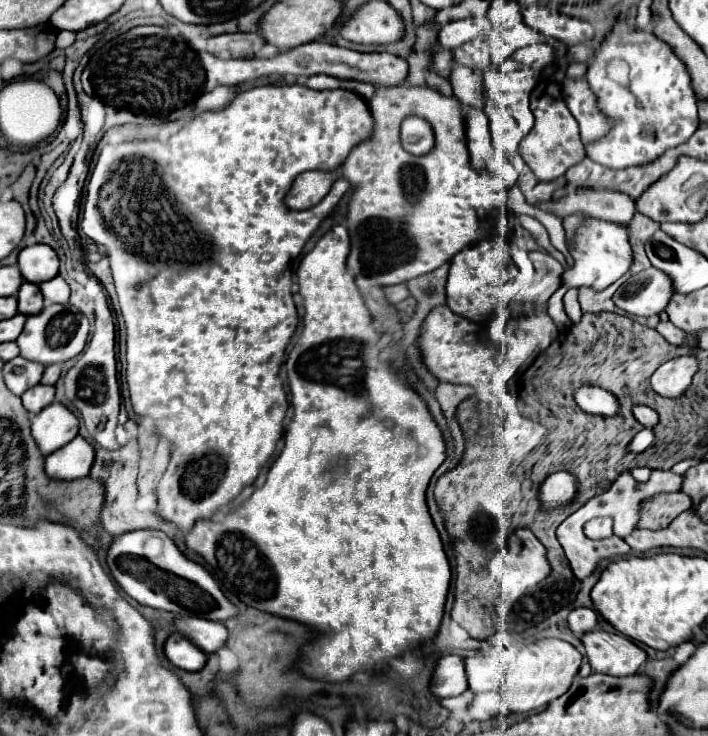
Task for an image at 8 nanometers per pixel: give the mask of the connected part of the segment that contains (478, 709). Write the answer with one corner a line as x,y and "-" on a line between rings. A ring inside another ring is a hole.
496,690
476,694
476,698
470,704
470,712
476,720
490,720
494,716
506,716
508,714
508,710
502,702
502,694
498,694

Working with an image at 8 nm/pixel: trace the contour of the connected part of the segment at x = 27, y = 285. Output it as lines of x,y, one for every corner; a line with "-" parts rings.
24,282
18,292
18,312
24,316
38,314
42,310
42,294
40,288
32,282

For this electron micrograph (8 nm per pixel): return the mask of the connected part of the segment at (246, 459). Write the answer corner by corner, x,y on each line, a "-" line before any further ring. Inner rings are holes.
292,84
292,86
260,86
260,88
240,92
226,108
216,112
202,112
200,116
196,116
178,134
168,138
166,144
156,140
124,144
122,142
124,125
121,128
109,130
115,132
114,138
107,144
103,144
98,162
92,170
92,180
88,184
88,198
86,198
86,208
90,212
84,214
82,230
88,238
102,244
110,258
110,268
112,268
120,310
122,310
122,316
126,322
126,334
128,334
126,336
126,362
128,362
126,378
128,378
132,408
138,416
154,418
158,434
172,442
170,466
156,486
158,514
166,522
174,524
176,528
190,530
198,520
210,520
222,506
232,502
246,486
252,486
260,470
268,464
276,442
282,438
282,420
288,408
288,400
282,390
280,364
282,364
282,356
286,352
288,340
296,330
298,316
296,316
296,306
290,292
290,286
292,286
290,276
280,276
280,274
288,268
288,262
292,260
292,256
298,256
302,252
306,240
312,236
318,224
334,210
334,206
338,204
338,200
342,198
342,194
348,190
350,184
344,178
336,178
330,192
316,206
300,212
290,210
284,204
284,196
298,174
306,170
336,170
342,165
345,160
338,160
338,158
348,158
350,150
372,132
372,116
366,102
350,90
342,90
342,88
312,90
300,84

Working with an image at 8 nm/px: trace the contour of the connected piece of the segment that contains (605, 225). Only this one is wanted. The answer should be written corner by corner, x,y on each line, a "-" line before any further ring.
582,218
580,226
574,230
574,236
568,242
568,250
574,258
572,270
564,272
564,284
568,288
592,286
604,290
610,282
618,280
632,264
632,250
628,244
628,232
622,224
612,224
598,218

